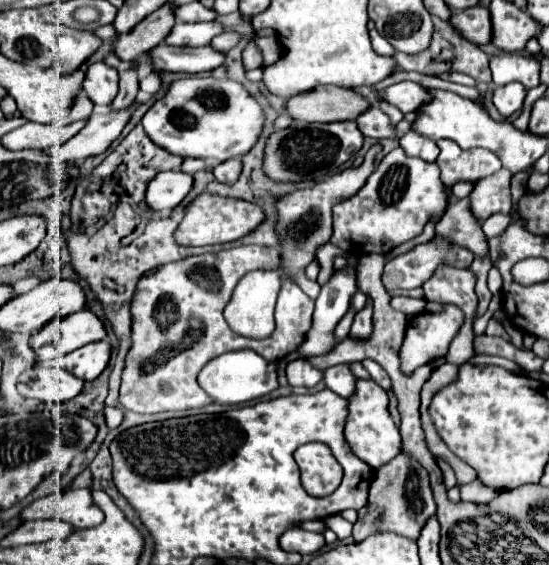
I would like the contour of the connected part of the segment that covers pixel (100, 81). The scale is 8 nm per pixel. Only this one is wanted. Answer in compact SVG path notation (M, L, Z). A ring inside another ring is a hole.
M95 62L85 72L83 90L97 106L107 106L113 102L115 94L119 92L119 76L117 70L107 66L105 62Z

